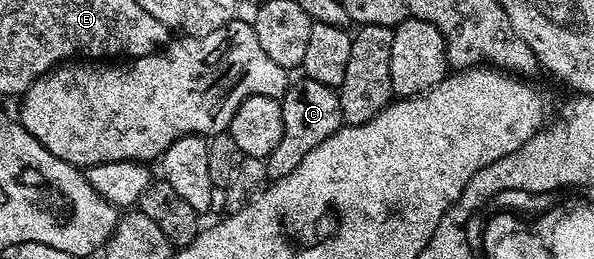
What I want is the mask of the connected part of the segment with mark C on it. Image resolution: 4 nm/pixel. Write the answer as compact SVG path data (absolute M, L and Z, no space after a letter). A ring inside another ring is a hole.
M300 76L289 85L288 91L280 99L282 108L282 140L278 140L278 148L270 152L266 159L266 172L269 179L290 176L294 168L302 166L302 160L309 152L314 152L322 140L335 134L342 125L340 117L340 96L333 87L318 84L318 80Z

